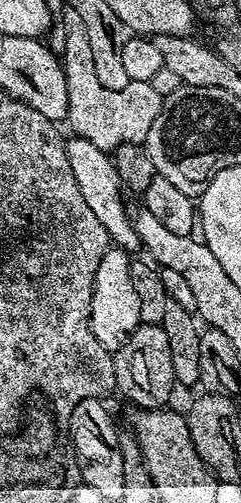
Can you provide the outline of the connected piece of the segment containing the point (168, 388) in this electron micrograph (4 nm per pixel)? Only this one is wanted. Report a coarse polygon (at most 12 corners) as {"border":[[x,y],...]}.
{"border":[[139,323],[113,353],[114,383],[151,410],[176,389],[161,324]]}

